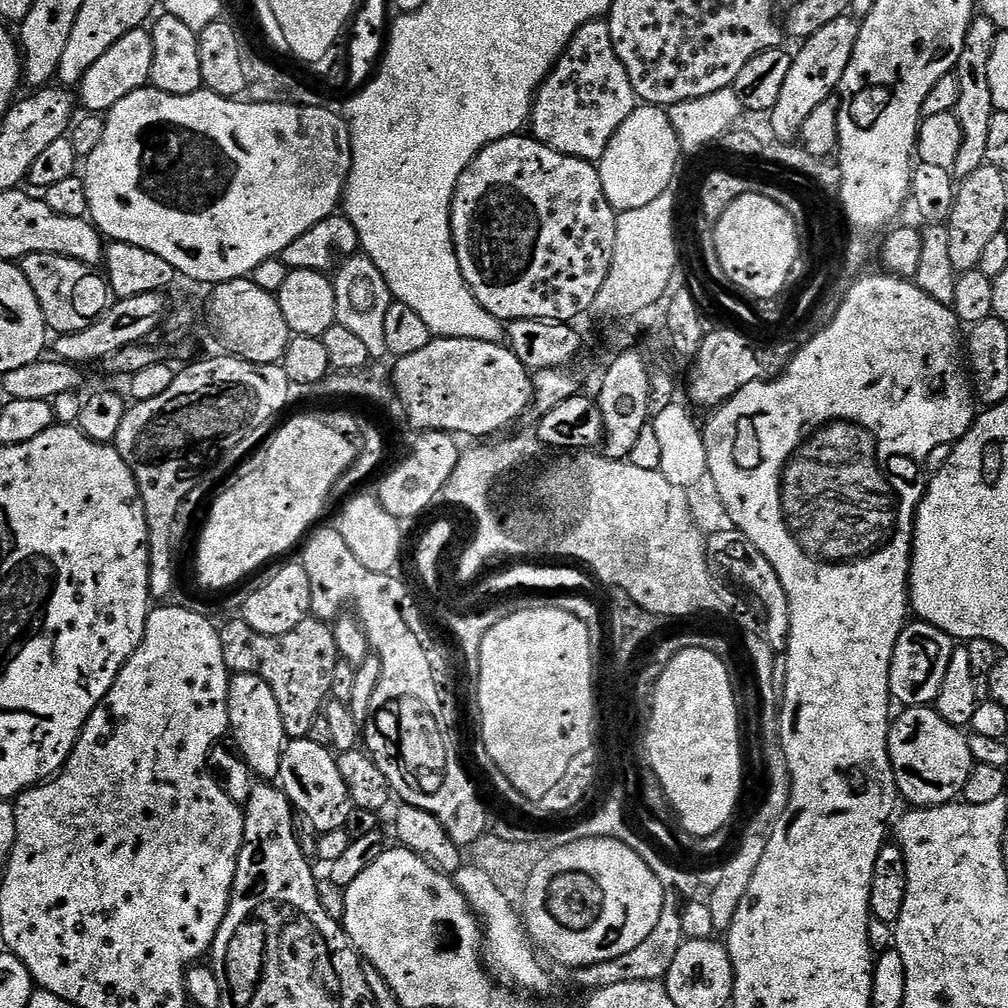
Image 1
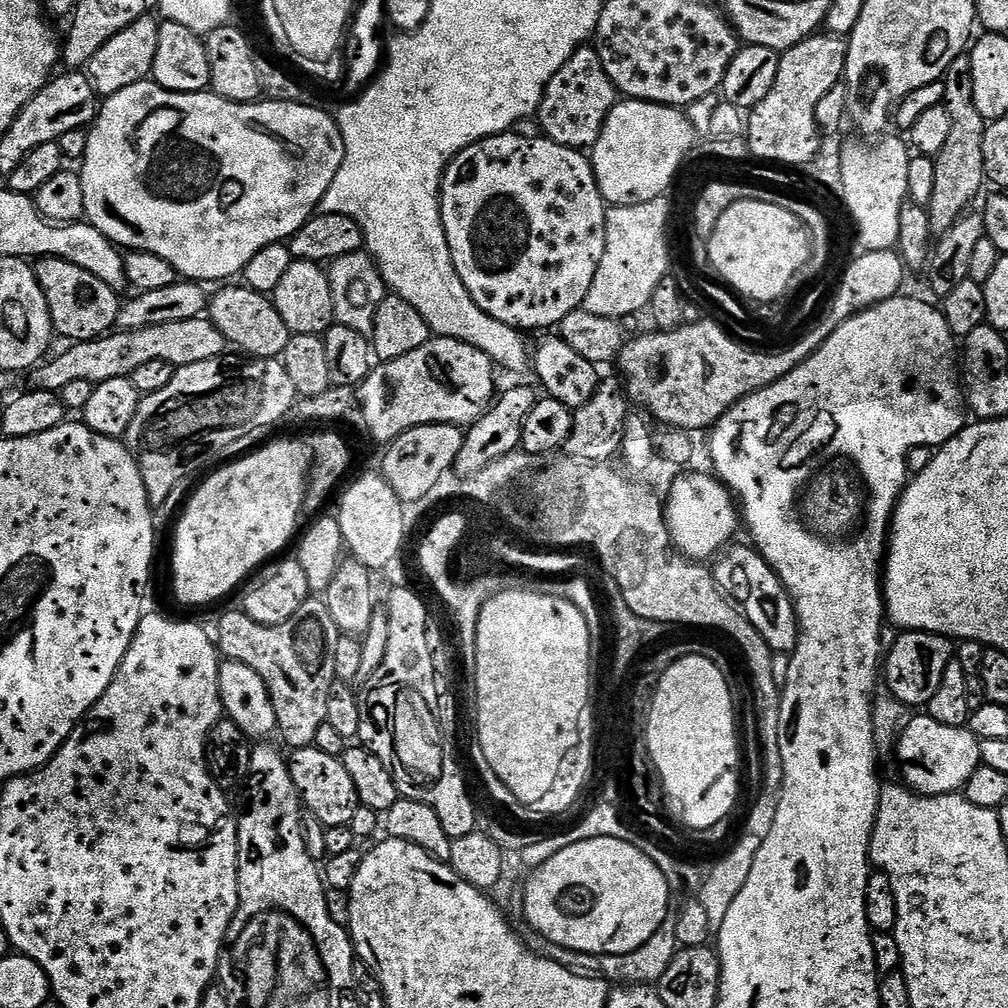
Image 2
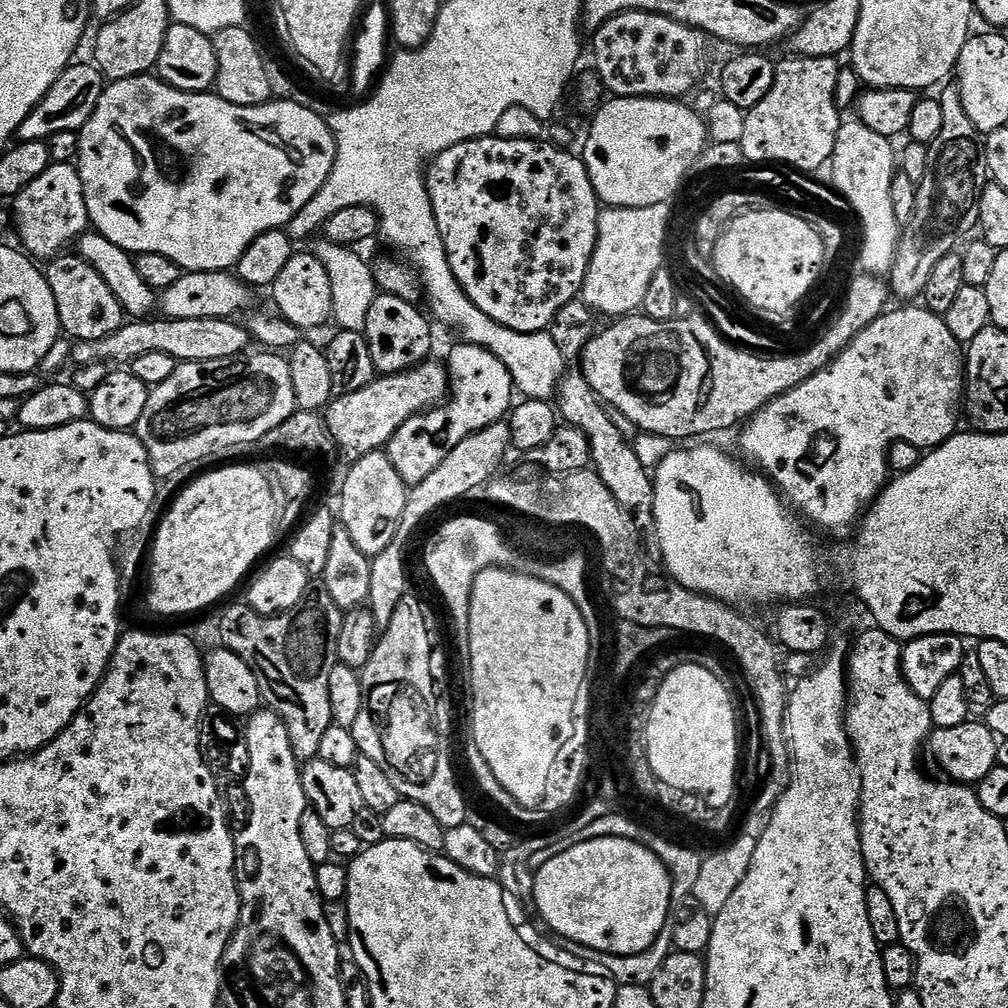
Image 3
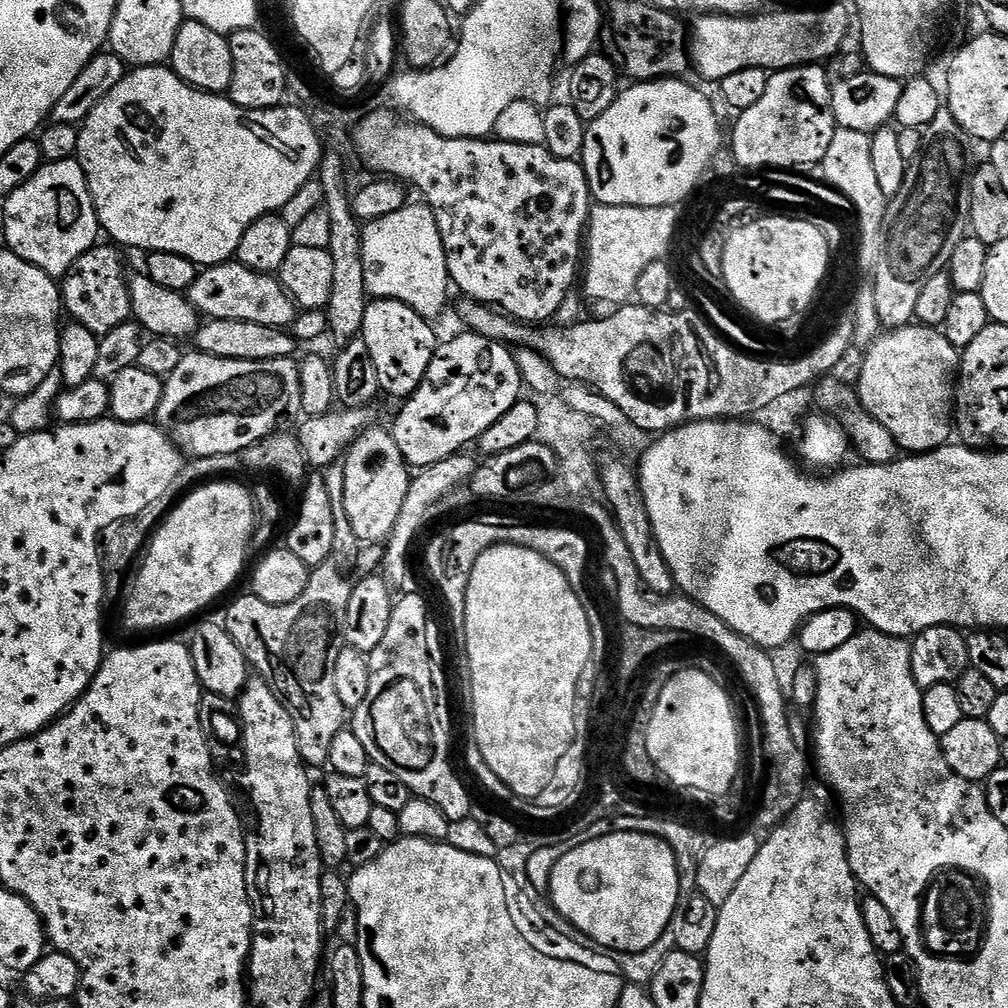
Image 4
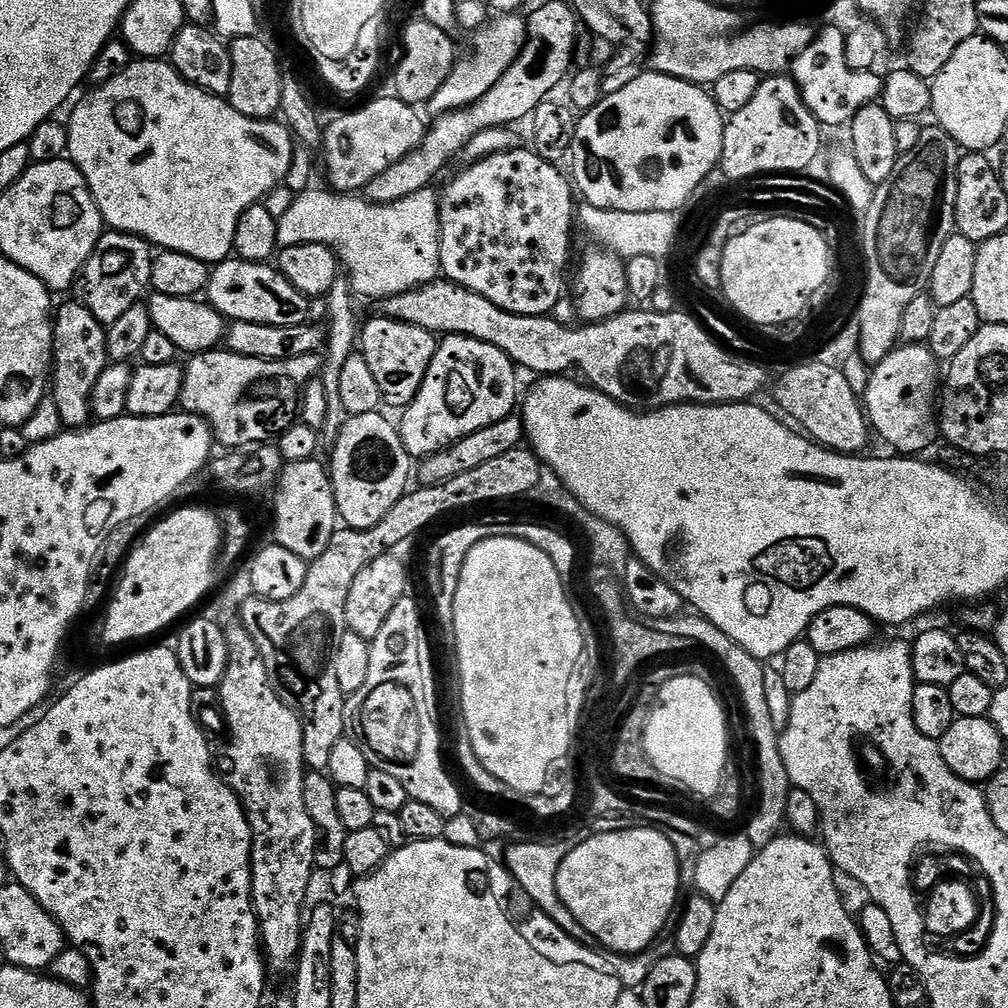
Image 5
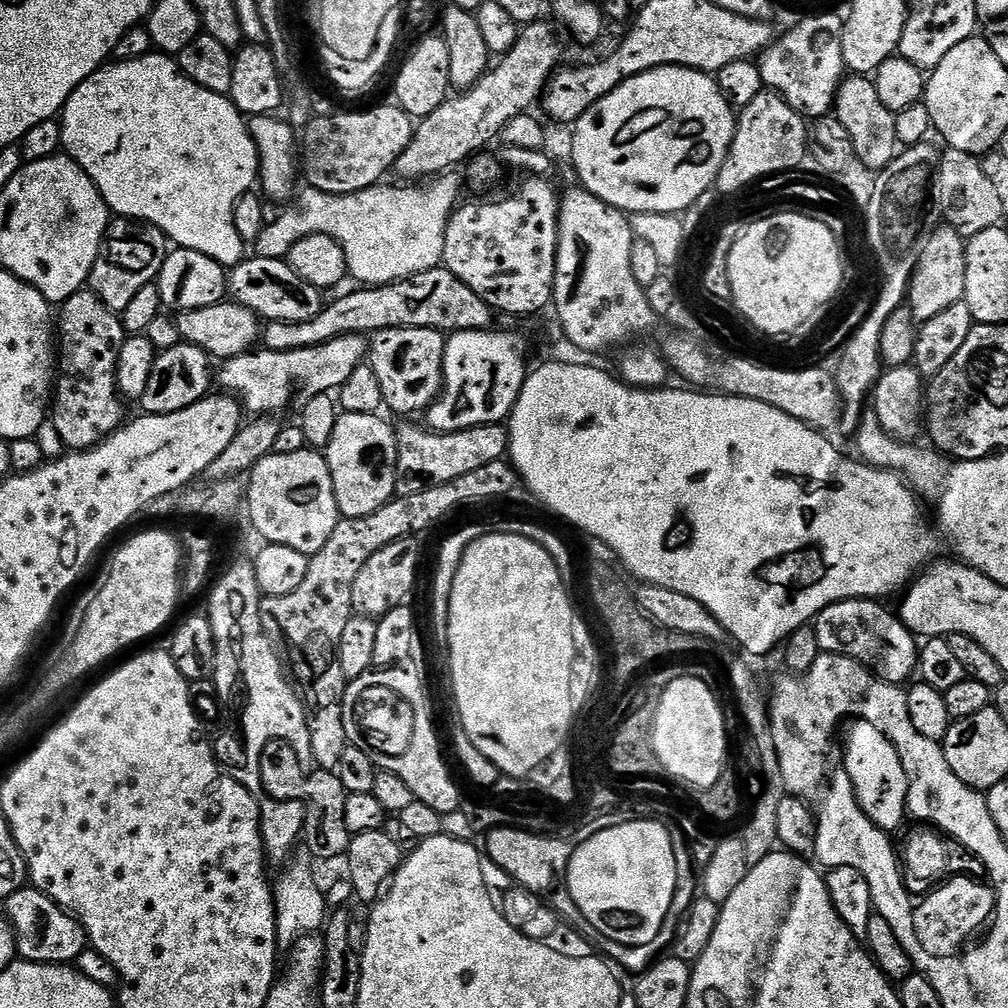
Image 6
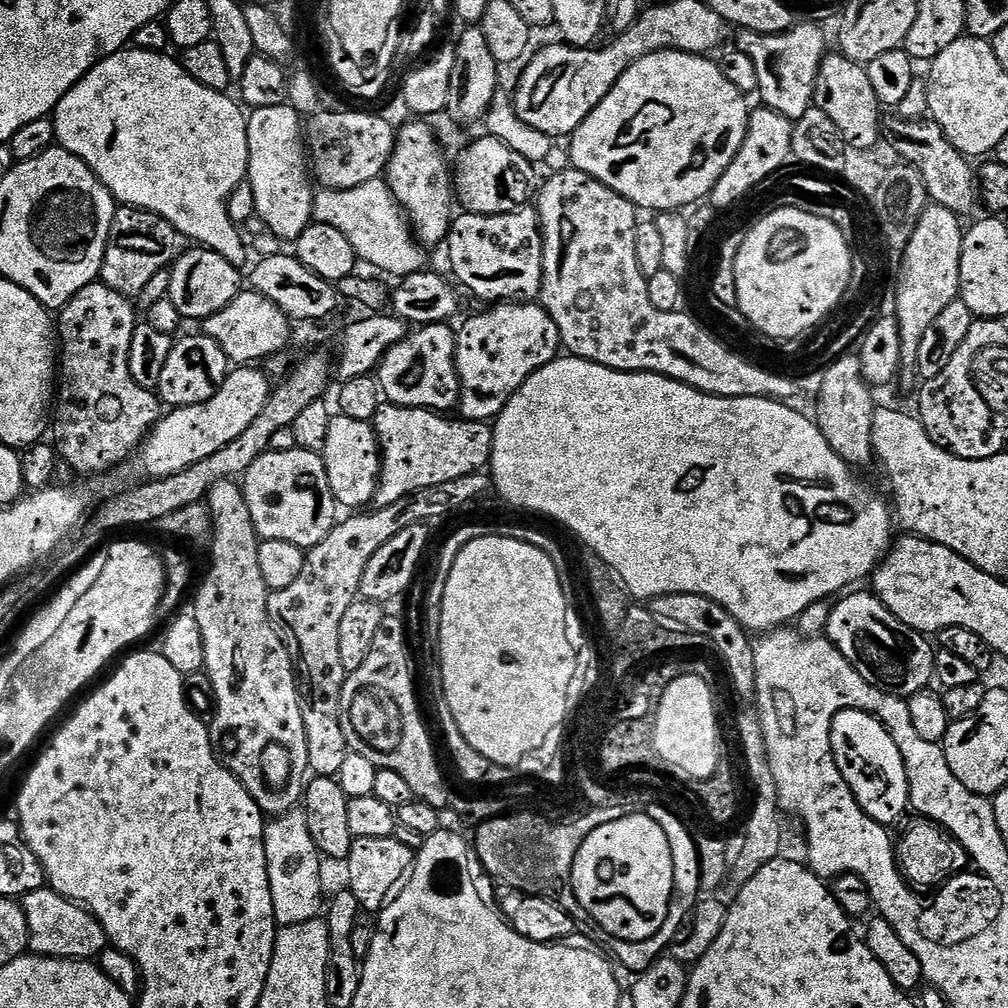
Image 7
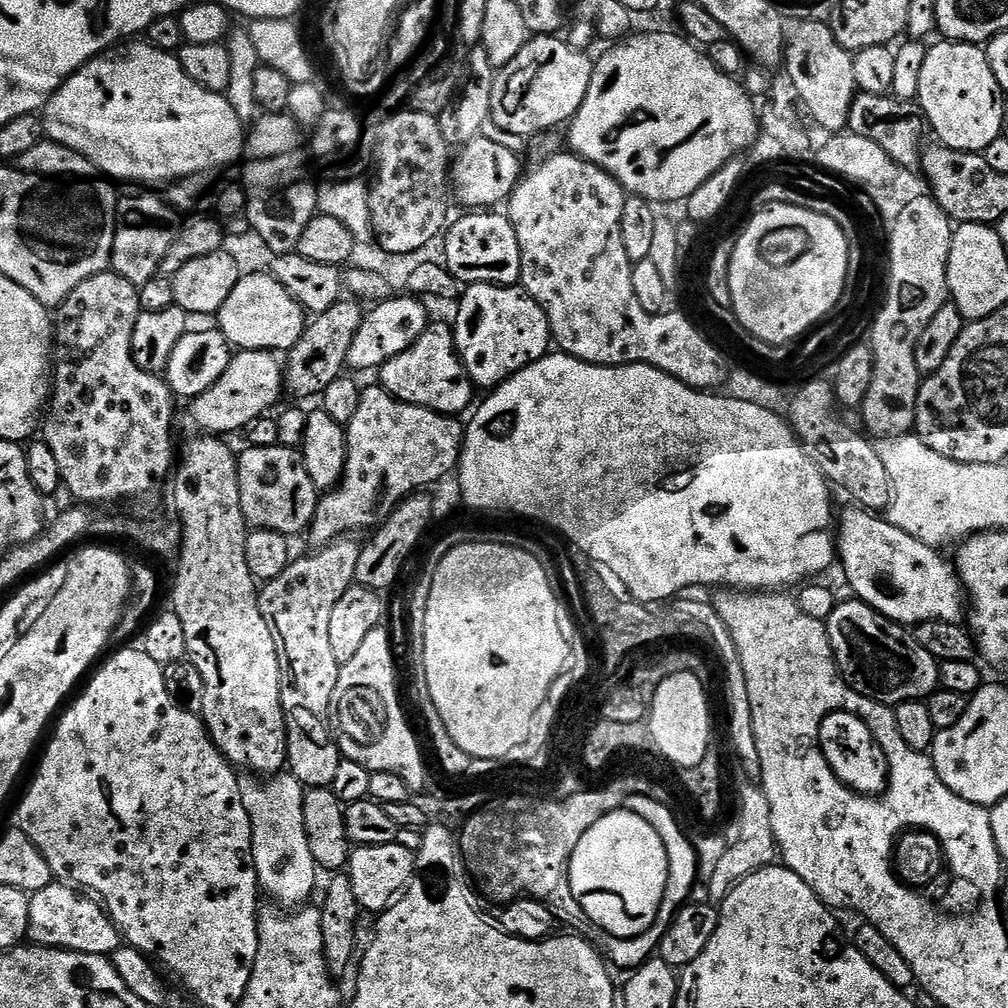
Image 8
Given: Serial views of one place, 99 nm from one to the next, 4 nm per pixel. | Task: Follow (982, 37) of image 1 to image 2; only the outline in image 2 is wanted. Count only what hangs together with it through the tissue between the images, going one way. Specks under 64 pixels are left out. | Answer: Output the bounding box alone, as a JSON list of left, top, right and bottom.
[926,54,986,234]

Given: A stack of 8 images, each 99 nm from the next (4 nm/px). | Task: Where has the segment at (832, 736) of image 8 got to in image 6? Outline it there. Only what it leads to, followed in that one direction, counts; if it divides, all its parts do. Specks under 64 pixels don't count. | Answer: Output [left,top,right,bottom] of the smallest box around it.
[842,719,908,828]

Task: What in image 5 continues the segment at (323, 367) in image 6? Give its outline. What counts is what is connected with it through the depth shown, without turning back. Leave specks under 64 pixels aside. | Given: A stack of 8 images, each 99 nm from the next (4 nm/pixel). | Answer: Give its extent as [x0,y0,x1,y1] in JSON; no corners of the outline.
[179,352,322,450]

